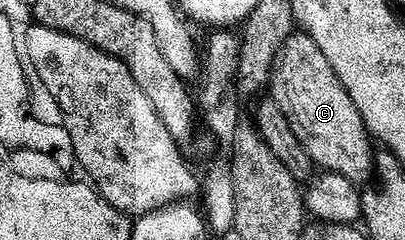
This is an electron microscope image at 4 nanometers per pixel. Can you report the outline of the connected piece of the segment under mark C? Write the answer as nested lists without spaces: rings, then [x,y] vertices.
[[[296,32],[285,43],[272,75],[270,98],[286,112],[286,120],[290,120],[302,148],[310,152],[321,171],[346,176],[346,180],[357,184],[373,177],[374,139],[358,108],[354,108],[354,100],[342,88],[342,80],[330,68],[330,60],[322,56],[322,48],[314,44],[310,35]]]

